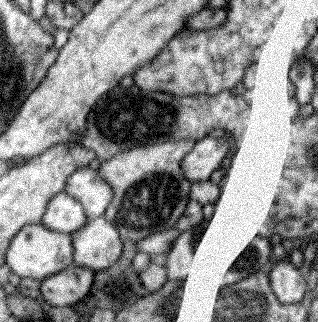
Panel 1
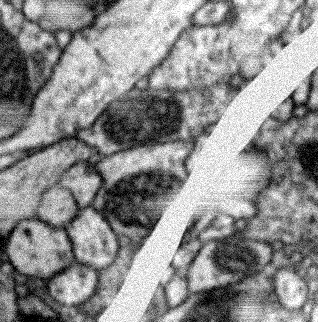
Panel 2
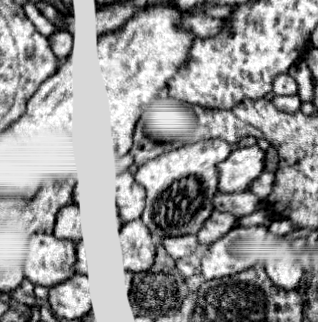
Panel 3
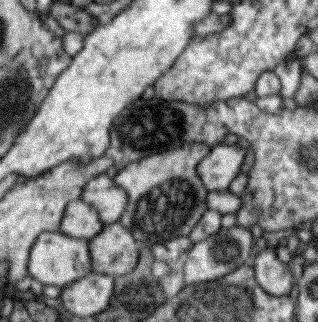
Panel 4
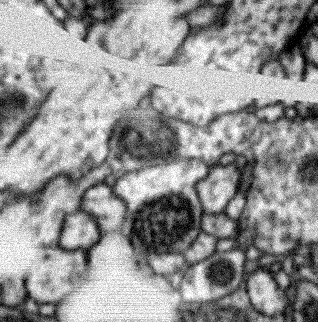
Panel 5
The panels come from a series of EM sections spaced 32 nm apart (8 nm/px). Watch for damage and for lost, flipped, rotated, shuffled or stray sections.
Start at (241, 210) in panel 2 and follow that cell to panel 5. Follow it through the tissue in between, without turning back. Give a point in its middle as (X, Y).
(221, 227)

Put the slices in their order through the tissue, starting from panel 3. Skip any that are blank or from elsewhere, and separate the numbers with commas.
3, 5, 4, 1, 2

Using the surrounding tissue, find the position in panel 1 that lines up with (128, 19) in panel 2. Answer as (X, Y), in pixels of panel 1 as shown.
(111, 14)

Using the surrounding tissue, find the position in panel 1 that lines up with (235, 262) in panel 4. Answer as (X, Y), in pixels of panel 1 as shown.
(250, 268)

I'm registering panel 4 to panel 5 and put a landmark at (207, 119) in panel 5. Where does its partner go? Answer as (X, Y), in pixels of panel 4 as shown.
(211, 103)

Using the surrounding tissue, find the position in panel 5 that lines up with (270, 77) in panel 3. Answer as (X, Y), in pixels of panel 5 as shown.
(261, 66)

